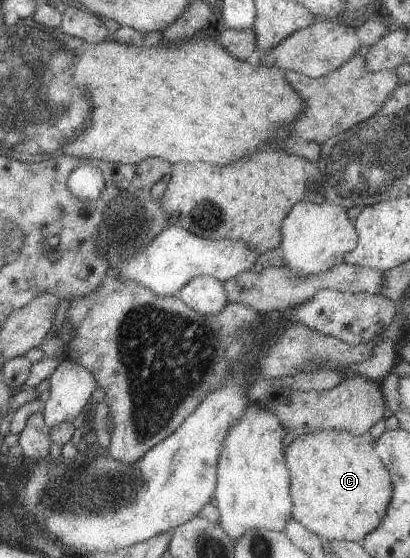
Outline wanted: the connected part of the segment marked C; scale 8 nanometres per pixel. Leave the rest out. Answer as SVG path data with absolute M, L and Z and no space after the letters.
M342 429L305 432L283 447L289 470L291 518L327 542L332 539L361 540L380 522L386 512L392 483L376 456L370 433L352 436Z

